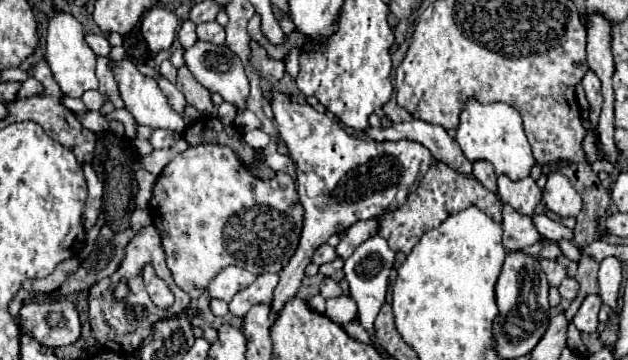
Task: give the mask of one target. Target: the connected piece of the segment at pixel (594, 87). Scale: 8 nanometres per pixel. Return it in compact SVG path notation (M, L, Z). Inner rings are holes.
M589 69L581 81L583 89L585 89L585 95L587 95L587 101L591 105L591 125L593 129L597 127L597 119L599 119L599 113L601 113L601 103L603 103L603 97L601 97L601 81L599 77Z

